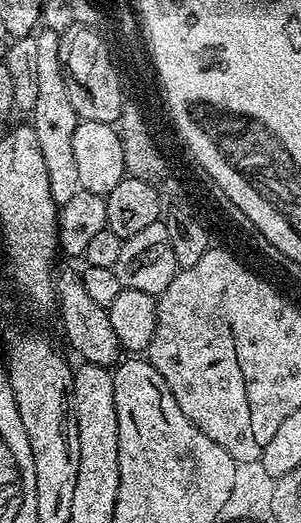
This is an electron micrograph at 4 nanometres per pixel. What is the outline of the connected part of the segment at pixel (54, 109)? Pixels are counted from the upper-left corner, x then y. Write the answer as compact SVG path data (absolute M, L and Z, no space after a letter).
M42 30L34 38L37 45L37 99L32 113L32 127L36 130L36 142L40 142L40 154L44 154L44 167L48 169L48 186L52 189L52 198L61 206L82 191L72 155L72 134L76 132L79 119L76 110L72 110L72 101L68 99L68 90L64 86L58 49L59 33Z

